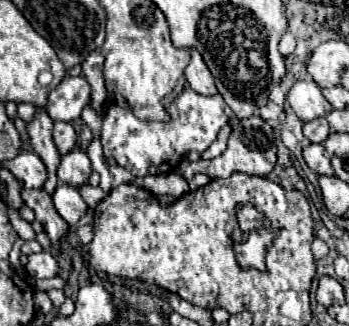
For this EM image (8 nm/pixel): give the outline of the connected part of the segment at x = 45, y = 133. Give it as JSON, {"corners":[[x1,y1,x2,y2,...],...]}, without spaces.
{"corners":[[37,108,33,120,27,122,27,134,31,138,33,150,39,154,39,158,47,166,49,178,45,182,45,190,49,194,53,194,53,190,57,186,57,174,55,172,57,172,57,166,59,166,59,152,57,152,57,148,53,144,51,130,53,130,53,120,45,112,45,108]]}

